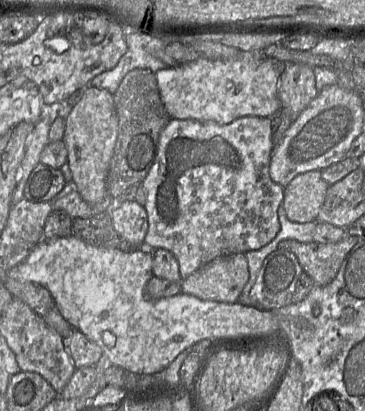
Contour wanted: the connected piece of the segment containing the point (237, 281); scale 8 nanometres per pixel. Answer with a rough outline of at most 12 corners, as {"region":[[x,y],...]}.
{"region":[[245,254],[214,259],[182,292],[235,303],[249,279]]}

